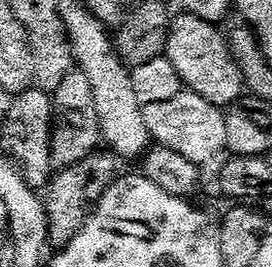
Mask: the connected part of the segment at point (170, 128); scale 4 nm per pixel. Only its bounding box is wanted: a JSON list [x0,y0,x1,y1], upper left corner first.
[143,92,227,166]

